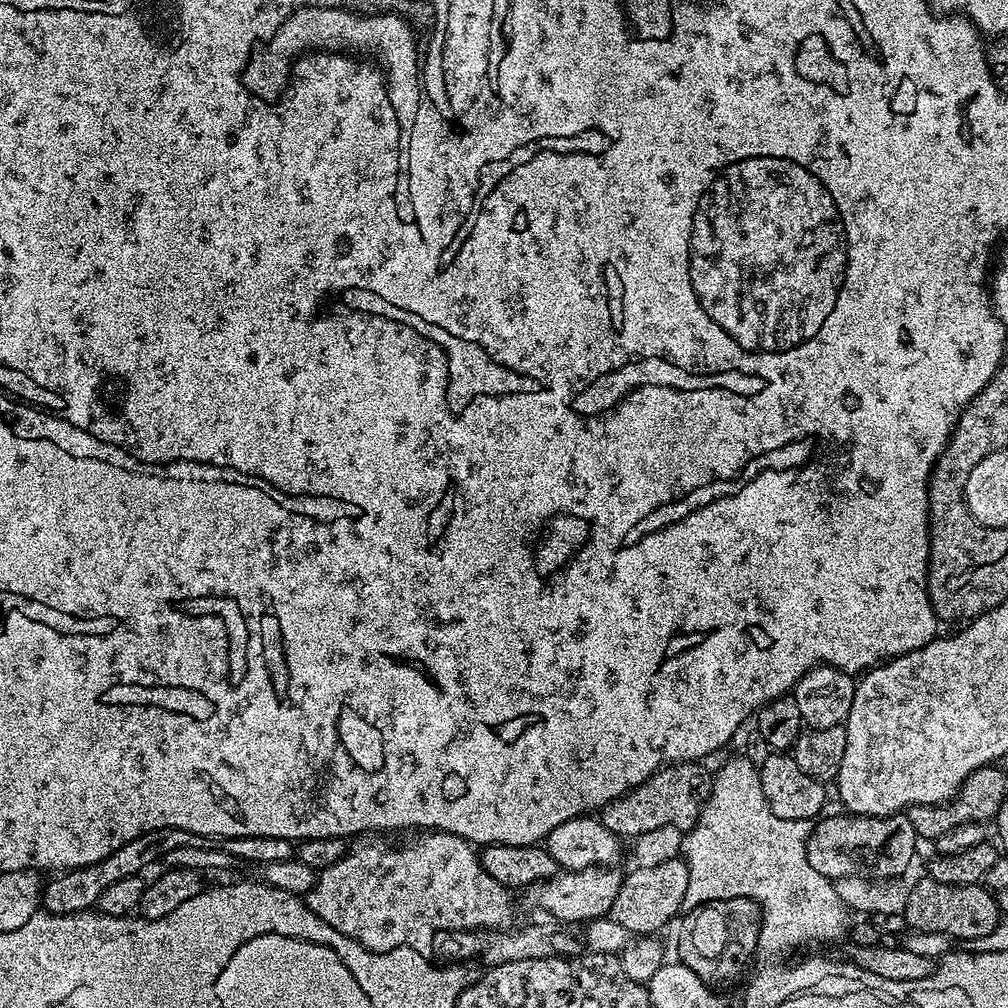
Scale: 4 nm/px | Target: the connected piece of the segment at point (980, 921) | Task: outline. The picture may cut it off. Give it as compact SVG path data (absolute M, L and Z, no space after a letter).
M931 878L918 882L911 891L902 913L902 920L909 924L909 929L917 932L944 932L956 942L988 935L1001 917L1002 913L996 905L995 895L989 892L983 883L946 885L945 882L936 882Z

